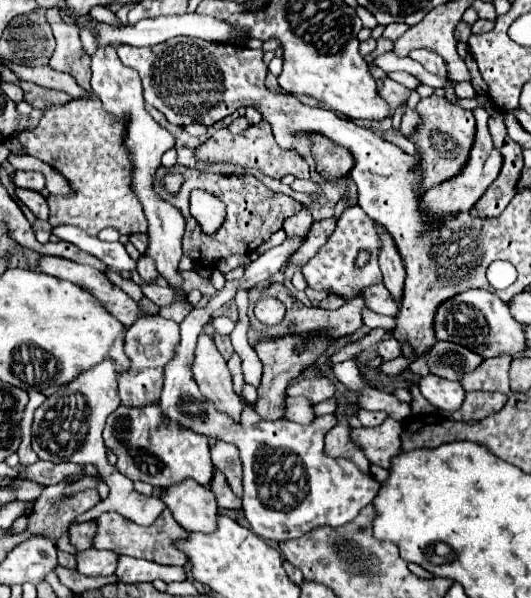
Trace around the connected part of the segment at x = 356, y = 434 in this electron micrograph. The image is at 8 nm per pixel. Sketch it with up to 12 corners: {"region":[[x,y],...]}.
{"region":[[402,424],[354,428],[366,458],[390,470],[402,452]]}

